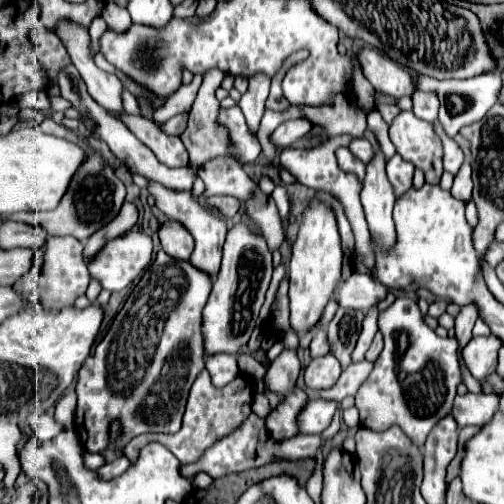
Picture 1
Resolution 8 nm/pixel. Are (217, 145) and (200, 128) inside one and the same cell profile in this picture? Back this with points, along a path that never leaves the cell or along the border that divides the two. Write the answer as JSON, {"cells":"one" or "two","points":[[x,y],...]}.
{"cells":"one","points":[[210,135]]}

